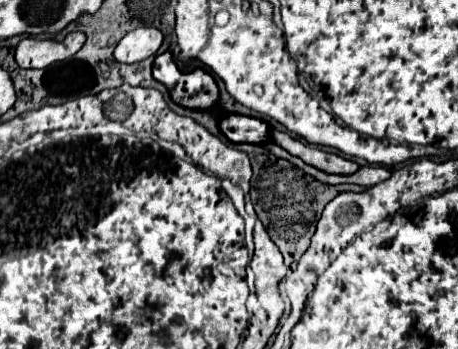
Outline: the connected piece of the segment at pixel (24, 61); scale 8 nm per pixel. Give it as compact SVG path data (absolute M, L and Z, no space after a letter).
M72 31L64 39L26 37L16 47L16 63L22 69L42 69L56 61L72 57L86 41L82 31Z

